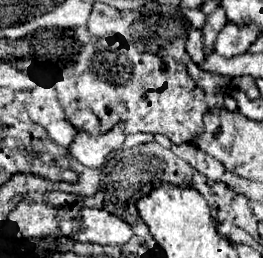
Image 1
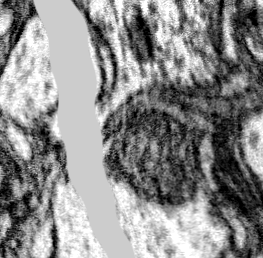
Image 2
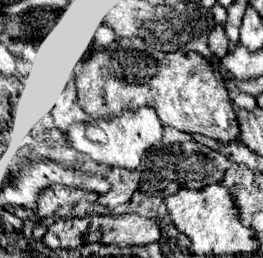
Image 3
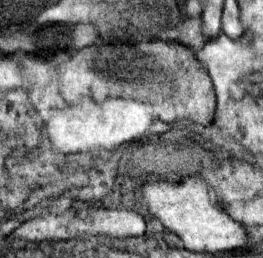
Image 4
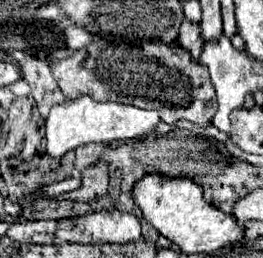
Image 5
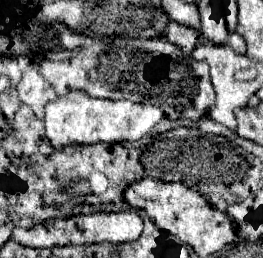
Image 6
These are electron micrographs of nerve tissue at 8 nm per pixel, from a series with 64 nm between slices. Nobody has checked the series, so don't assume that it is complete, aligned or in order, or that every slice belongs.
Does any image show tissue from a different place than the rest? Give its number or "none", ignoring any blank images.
2

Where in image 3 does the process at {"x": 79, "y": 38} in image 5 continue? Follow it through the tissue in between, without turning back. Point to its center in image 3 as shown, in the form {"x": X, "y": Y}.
{"x": 103, "y": 34}

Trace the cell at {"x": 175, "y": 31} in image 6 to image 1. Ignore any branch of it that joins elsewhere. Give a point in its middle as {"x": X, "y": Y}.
{"x": 195, "y": 46}

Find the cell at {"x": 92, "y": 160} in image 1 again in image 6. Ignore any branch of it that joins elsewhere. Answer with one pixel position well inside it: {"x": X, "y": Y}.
{"x": 77, "y": 118}

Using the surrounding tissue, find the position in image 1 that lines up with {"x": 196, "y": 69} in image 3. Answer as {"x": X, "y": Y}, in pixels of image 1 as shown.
{"x": 170, "y": 75}

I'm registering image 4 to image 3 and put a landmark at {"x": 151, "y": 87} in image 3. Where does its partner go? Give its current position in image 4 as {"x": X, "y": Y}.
{"x": 142, "y": 82}

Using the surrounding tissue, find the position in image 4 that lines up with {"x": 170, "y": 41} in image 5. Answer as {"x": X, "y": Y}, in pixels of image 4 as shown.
{"x": 166, "y": 38}

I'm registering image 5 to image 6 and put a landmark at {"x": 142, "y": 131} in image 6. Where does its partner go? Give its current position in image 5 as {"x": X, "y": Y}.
{"x": 143, "y": 130}

